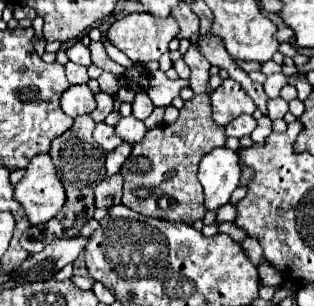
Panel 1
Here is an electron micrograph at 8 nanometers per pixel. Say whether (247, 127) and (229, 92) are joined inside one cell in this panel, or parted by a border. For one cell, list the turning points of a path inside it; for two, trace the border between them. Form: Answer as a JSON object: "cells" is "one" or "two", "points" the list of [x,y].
{"cells":"two","points":[[225,126],[228,125],[230,121],[233,121],[234,119],[236,119],[236,117],[239,117],[240,115],[252,115]]}

